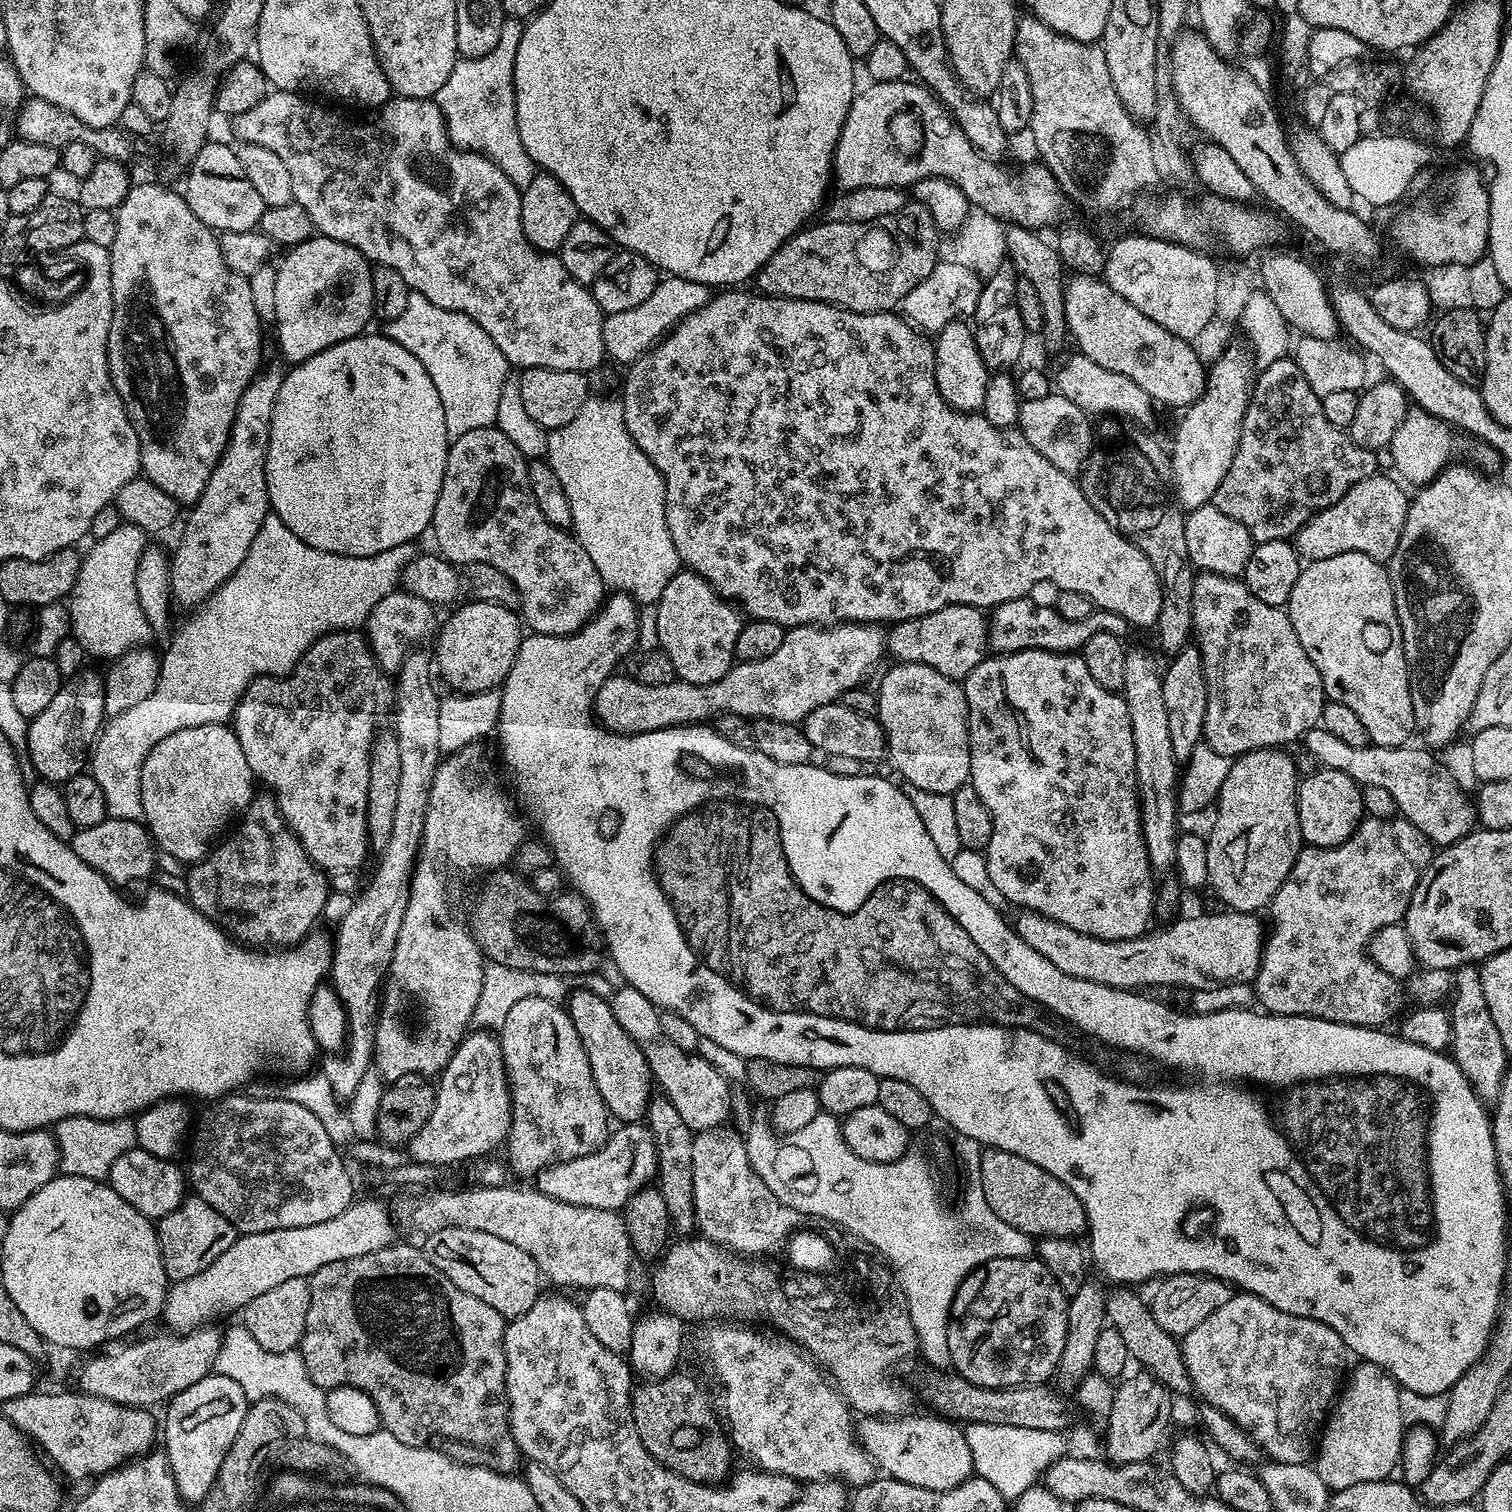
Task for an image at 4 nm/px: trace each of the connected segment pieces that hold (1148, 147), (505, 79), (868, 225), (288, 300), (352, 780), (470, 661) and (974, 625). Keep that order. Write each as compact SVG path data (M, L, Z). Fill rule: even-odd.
M1028 14L1016 25L1015 59L1026 66L1030 78L1030 94L1034 94L1034 114L1030 125L1032 140L1040 151L1039 159L1054 174L1065 197L1072 200L1084 212L1104 216L1116 212L1123 204L1135 201L1162 180L1162 168L1158 163L1153 137L1141 121L1128 113L1110 82L1110 70L1106 66L1106 54L1099 43L1087 44L1058 34L1035 16Z
M505 17L497 45L488 54L478 58L466 59L461 57L446 78L446 83L433 97L436 105L443 114L444 124L447 126L448 137L456 148L466 149L469 152L480 152L488 156L506 174L516 188L524 189L533 181L538 171L536 163L530 158L522 146L522 138L519 137L517 122L516 95L513 86L514 57L518 52L518 44L524 33L524 24L519 17Z
M909 202L897 213L874 221L816 222L795 232L761 266L754 277L754 284L765 296L826 302L855 312L891 312L935 268L939 261L939 243L940 231L933 216L927 206L917 202Z
M314 234L306 242L296 244L293 248L287 249L283 255L284 261L279 261L279 263L276 264L276 277L278 278L278 283L276 283L274 289L274 310L276 311L274 327L276 327L276 344L280 347L281 354L288 359L287 363L289 365L306 362L306 358L314 358L314 354L318 354L322 350L326 350L338 342L359 336L367 329L364 327L367 326L368 319L371 321L374 316L372 311L372 299L374 298L374 290L372 289L373 265L361 252L354 250L354 246L346 246L346 242L334 242L334 238L326 238L325 236Z
M360 630L347 632L332 632L329 636L318 638L306 650L303 658L296 663L295 668L286 676L260 676L248 683L248 688L237 702L236 709L232 712L230 727L235 732L238 742L242 746L242 754L246 754L246 762L250 762L250 770L257 781L265 784L267 791L276 800L280 807L280 813L288 823L292 833L300 839L300 845L306 850L306 854L325 873L348 872L356 868L370 853L368 842L368 827L366 826L366 790L370 786L370 750L372 740L376 737L380 716L393 711L396 690L394 680L389 673L384 672L374 658L372 649L368 647L365 633Z
M481 600L461 603L448 621L441 623L435 637L434 664L453 693L499 689L514 666L522 639L522 620L513 609Z
M955 604L934 610L934 614L922 614L891 625L886 632L886 652L889 657L893 656L893 661L925 664L930 670L938 670L938 674L946 674L946 678L963 682L970 670L986 659L990 648L989 631L989 617L981 609L969 604Z

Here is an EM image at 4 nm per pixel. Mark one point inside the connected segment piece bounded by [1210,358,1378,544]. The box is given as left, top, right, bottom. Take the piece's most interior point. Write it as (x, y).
(1291, 462)

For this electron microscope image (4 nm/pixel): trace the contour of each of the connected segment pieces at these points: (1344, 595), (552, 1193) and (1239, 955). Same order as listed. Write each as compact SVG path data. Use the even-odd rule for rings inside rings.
M1343 552L1334 554L1334 558L1305 563L1298 574L1298 582L1294 582L1294 590L1290 590L1286 611L1294 626L1294 634L1298 634L1298 642L1302 642L1302 650L1310 654L1310 662L1314 662L1322 674L1325 697L1354 710L1362 726L1366 726L1371 743L1391 748L1405 747L1416 732L1416 719L1408 689L1402 626L1398 622L1387 567L1381 561L1357 552Z
M602 1144L582 1158L543 1168L536 1174L534 1186L548 1197L570 1205L621 1211L629 1198L647 1187L657 1174L656 1148L609 1148Z
M1219 910L1209 916L1188 916L1185 920L1176 918L1167 926L1149 931L1147 934L1129 940L1103 940L1082 934L1078 930L1070 930L1070 926L1062 926L1057 920L1047 920L1041 912L1021 911L1020 917L1014 920L1018 938L1026 942L1042 958L1054 962L1062 974L1070 974L1074 978L1086 978L1090 982L1105 984L1111 988L1129 990L1152 990L1163 984L1177 984L1180 988L1212 988L1215 984L1244 984L1255 981L1260 969L1260 959L1264 953L1266 928L1260 925L1260 916L1250 912L1233 912Z

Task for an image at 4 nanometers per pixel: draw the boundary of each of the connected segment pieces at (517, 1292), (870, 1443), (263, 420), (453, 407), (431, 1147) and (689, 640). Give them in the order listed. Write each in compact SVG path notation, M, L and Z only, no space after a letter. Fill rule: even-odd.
M447 1228L427 1233L423 1240L424 1257L434 1270L446 1274L458 1290L466 1290L466 1294L474 1294L474 1298L486 1302L486 1306L494 1306L505 1318L526 1314L526 1310L540 1300L542 1273L534 1258L495 1234L486 1234L486 1230Z
M905 1414L903 1416L867 1416L860 1424L855 1425L856 1435L860 1445L868 1451L870 1458L876 1463L881 1473L887 1474L891 1479L901 1480L910 1486L922 1486L926 1490L945 1492L962 1482L966 1482L973 1475L970 1446L966 1446L964 1428L939 1414L916 1416Z
M265 367L242 390L238 410L230 430L220 461L214 466L206 482L206 490L191 505L188 521L180 532L176 553L171 553L169 586L171 599L185 604L188 610L209 600L228 581L246 558L250 542L262 528L262 522L270 514L268 487L266 486L266 450L270 442L270 418L274 414L274 402L284 381L281 369Z
M409 291L402 314L387 321L386 334L426 366L426 374L430 374L430 382L438 389L438 398L442 398L449 438L495 425L498 400L503 384L510 377L510 365L502 350L494 346L494 338L474 318L454 310L442 310L430 298Z
M488 1030L469 1031L448 1065L439 1073L439 1080L440 1084L435 1085L434 1110L430 1118L426 1118L426 1126L408 1141L407 1155L415 1163L444 1170L447 1164L460 1164L475 1156L484 1158L495 1153L492 1151L507 1141L512 1125L512 1089L508 1087L499 1039Z
M676 572L674 578L666 582L666 590L662 590L662 598L656 601L654 611L659 651L670 658L679 679L688 684L718 682L722 674L730 671L736 660L738 634L746 620L741 609L733 601L719 596L706 578L697 572Z

